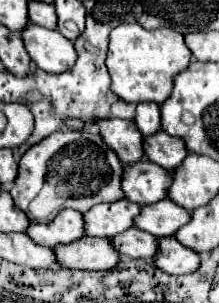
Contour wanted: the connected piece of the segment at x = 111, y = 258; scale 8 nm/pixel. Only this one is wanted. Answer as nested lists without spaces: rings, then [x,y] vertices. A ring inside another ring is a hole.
[[[84,237],[80,243],[70,243],[68,247],[56,247],[56,257],[60,265],[68,269],[86,269],[86,271],[108,271],[118,265],[120,253],[110,239]]]

